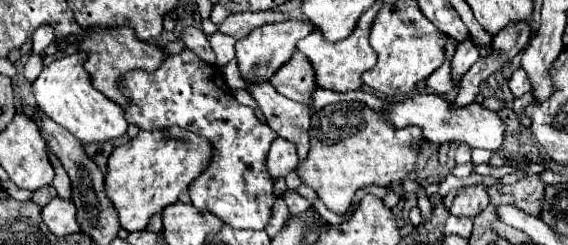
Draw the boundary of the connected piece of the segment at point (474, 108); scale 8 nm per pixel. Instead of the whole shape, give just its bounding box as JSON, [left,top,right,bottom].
[313,89,505,151]

